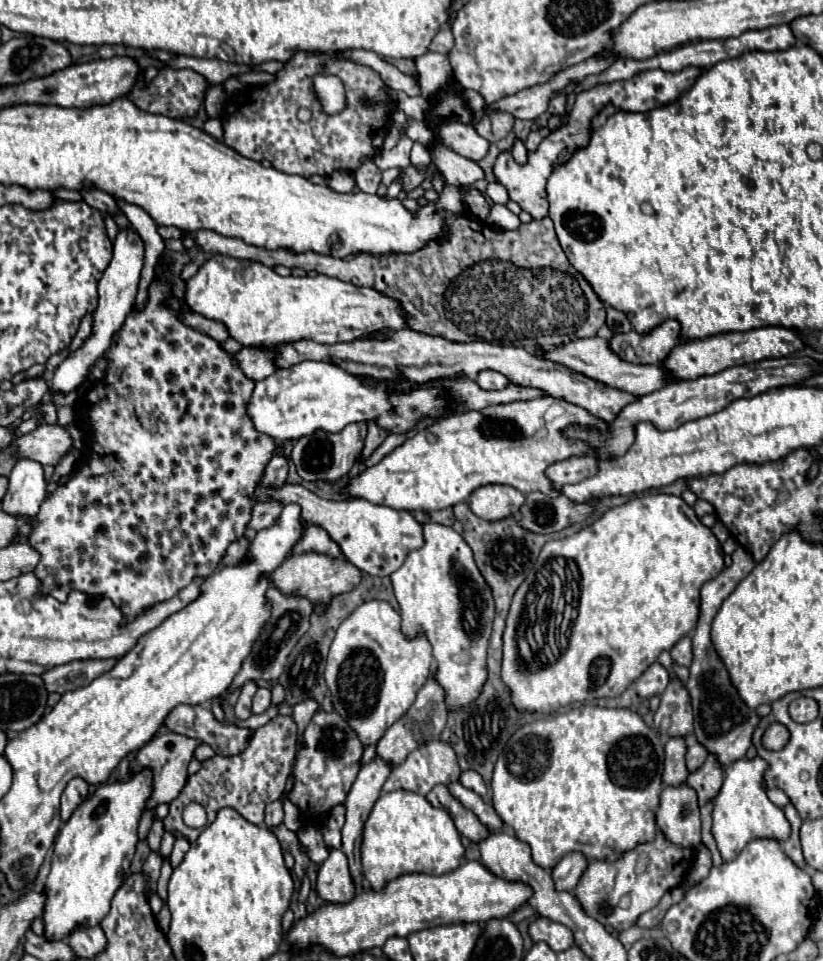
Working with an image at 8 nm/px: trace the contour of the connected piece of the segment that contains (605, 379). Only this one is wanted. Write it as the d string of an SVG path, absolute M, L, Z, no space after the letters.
M599 336L575 340L575 342L569 342L569 344L563 344L563 346L553 346L549 350L541 350L539 348L539 350L535 350L535 356L551 360L551 362L557 362L557 364L563 364L563 366L567 366L569 370L573 370L577 374L585 374L591 380L603 382L603 384L607 384L611 388L629 392L633 396L651 394L651 392L659 390L661 386L665 386L671 380L669 374L667 374L667 370L663 366L641 366L641 364L625 362L615 352L611 352L609 340L603 340Z

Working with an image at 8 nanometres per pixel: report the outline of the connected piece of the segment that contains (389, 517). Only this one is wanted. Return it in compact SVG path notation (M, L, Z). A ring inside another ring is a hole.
M283 484L283 486L263 486L255 488L251 500L255 502L281 502L299 504L301 520L307 524L317 524L329 532L329 536L339 544L345 558L355 564L361 572L371 576L391 576L407 558L407 554L415 548L423 546L423 524L415 520L411 512L399 512L387 506L377 506L367 500L323 500L309 492L299 484Z

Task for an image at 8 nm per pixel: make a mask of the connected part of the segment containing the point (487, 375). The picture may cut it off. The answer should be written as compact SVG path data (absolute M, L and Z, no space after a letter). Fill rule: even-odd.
M483 370L483 372L479 372L479 376L477 376L475 382L483 390L501 390L501 388L505 388L509 384L509 380L503 374L495 372L495 370Z

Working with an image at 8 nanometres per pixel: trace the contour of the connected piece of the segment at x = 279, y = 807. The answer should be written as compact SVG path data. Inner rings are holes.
M291 776L287 780L287 786L285 786L285 792L283 792L283 798L271 802L267 808L265 808L265 826L267 828L275 828L283 822L283 800L287 798L287 792L291 792Z

